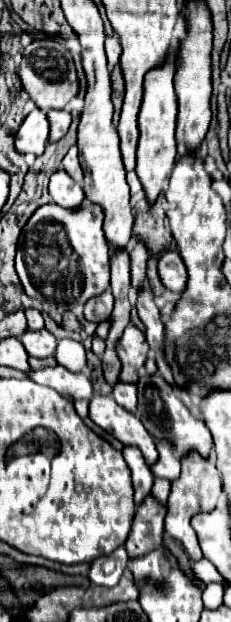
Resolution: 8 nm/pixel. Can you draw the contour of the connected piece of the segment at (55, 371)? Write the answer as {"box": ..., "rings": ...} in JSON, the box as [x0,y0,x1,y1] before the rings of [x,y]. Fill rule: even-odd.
{"box":[33,365,93,399],"rings":[[[63,365],[45,367],[33,373],[33,381],[39,385],[47,385],[55,389],[65,399],[91,399],[93,385],[85,373],[71,373]]]}

